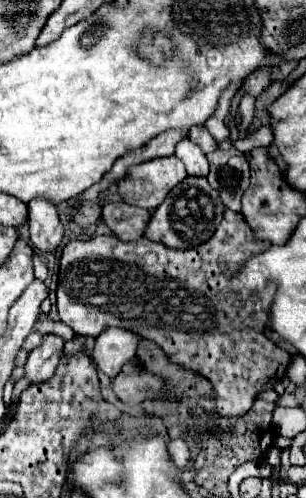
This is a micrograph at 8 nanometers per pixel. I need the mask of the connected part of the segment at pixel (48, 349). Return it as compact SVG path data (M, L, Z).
M45 334L41 346L33 348L33 352L29 354L29 360L25 364L25 376L37 384L37 382L45 382L53 376L59 356L63 352L63 344L65 340L57 334Z

